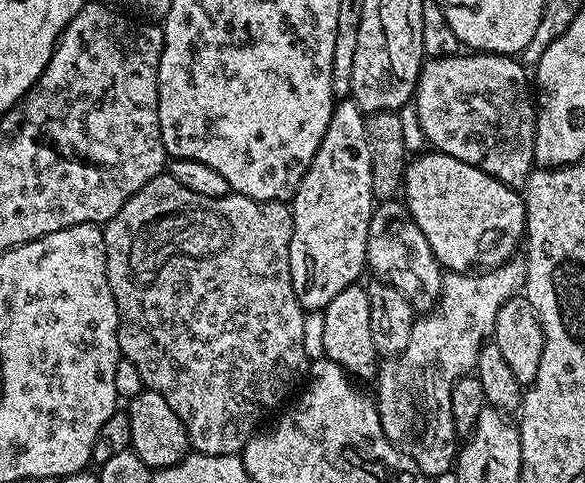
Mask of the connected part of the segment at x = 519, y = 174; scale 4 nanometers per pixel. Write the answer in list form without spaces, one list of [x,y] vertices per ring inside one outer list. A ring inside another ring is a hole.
[[[469,51],[464,55],[455,57],[431,57],[428,58],[421,66],[421,73],[417,77],[417,91],[415,94],[415,106],[417,105],[417,121],[421,124],[421,133],[430,141],[432,148],[439,153],[446,153],[463,163],[471,163],[471,167],[479,167],[487,175],[499,179],[507,187],[518,191],[524,190],[527,179],[532,175],[535,168],[533,159],[533,144],[537,134],[537,111],[538,106],[535,104],[535,97],[529,94],[529,85],[531,89],[531,77],[525,74],[523,66],[509,55],[500,53],[483,53],[480,51]]]

